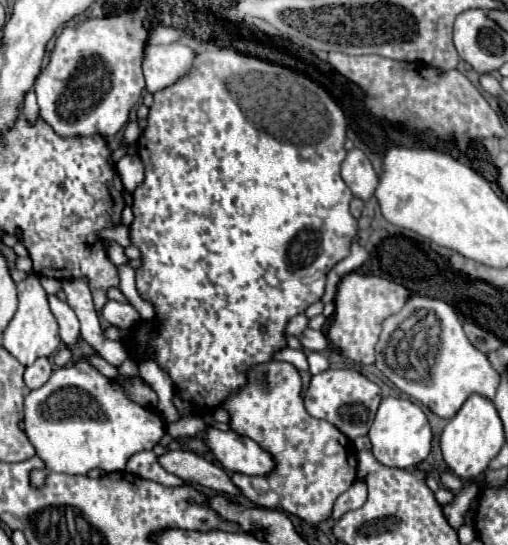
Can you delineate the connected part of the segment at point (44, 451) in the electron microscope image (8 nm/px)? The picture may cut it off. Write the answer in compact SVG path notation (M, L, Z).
M78 359L68 367L56 369L46 385L30 391L30 395L24 399L24 433L36 449L36 455L46 463L48 471L76 475L88 473L92 469L104 469L108 473L124 471L128 459L134 453L152 449L158 439L164 437L166 429L162 417L156 411L144 409L130 401L118 383L98 373L94 367L90 367L90 363Z

